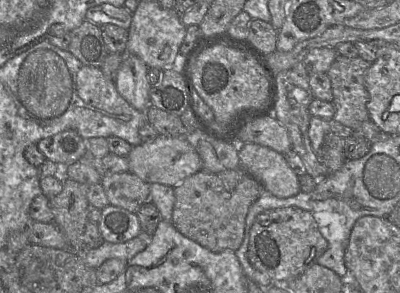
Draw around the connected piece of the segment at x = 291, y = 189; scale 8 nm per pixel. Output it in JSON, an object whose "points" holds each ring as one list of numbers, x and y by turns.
{"points":[[242,143,239,144,239,160,240,167,272,195,278,198,288,198,300,192,299,177,287,163,284,154,263,145]]}

